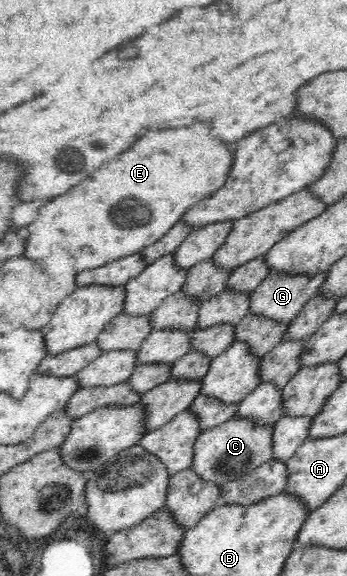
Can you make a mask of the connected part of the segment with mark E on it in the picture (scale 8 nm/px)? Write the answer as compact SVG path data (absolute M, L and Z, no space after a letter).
M196 124L186 128L168 128L168 130L152 130L152 134L144 134L124 154L118 154L112 162L106 162L96 174L68 190L68 196L56 196L50 204L42 206L38 218L26 226L28 244L24 246L23 256L29 259L44 258L52 250L52 244L62 246L76 258L76 272L90 270L104 263L142 252L143 248L158 242L184 214L192 209L200 200L208 197L224 186L228 174L231 173L235 155L230 146L214 136L210 136L212 124Z

